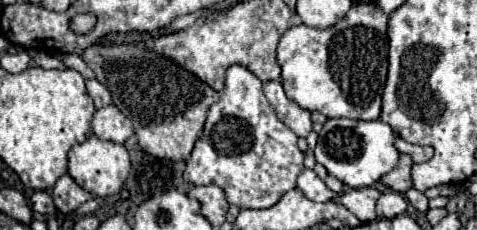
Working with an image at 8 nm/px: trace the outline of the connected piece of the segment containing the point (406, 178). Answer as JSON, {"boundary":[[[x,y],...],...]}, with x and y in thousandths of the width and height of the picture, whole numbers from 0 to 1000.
{"boundary":[[[839,674],[834,726],[801,770],[805,804],[834,830],[834,839],[851,839],[864,813],[864,717],[868,709],[855,674]]]}

